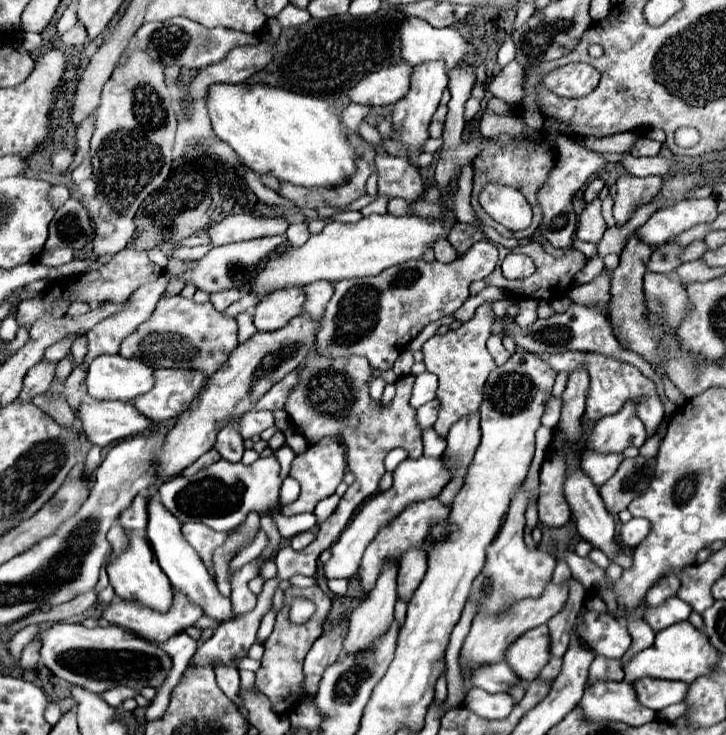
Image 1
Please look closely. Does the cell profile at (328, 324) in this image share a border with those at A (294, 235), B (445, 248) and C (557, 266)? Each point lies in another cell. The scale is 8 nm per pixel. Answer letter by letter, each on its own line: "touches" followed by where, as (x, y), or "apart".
A: apart
B: touches (447, 262)
C: touches (485, 276)

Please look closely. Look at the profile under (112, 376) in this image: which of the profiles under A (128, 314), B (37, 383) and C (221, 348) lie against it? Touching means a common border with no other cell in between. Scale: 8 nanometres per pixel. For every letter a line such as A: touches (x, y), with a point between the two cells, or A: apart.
A: touches (102, 354)
B: apart
C: touches (138, 360)

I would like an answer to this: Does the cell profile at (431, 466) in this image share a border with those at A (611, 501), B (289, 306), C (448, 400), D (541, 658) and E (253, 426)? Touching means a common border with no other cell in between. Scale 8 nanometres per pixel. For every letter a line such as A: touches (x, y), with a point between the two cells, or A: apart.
A: apart
B: apart
C: apart
D: apart
E: apart

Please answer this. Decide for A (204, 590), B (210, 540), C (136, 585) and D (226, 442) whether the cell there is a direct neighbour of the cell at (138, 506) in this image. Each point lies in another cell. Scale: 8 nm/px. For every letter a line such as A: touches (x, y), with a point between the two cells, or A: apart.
A: touches (147, 513)
B: apart
C: touches (133, 531)
D: apart

